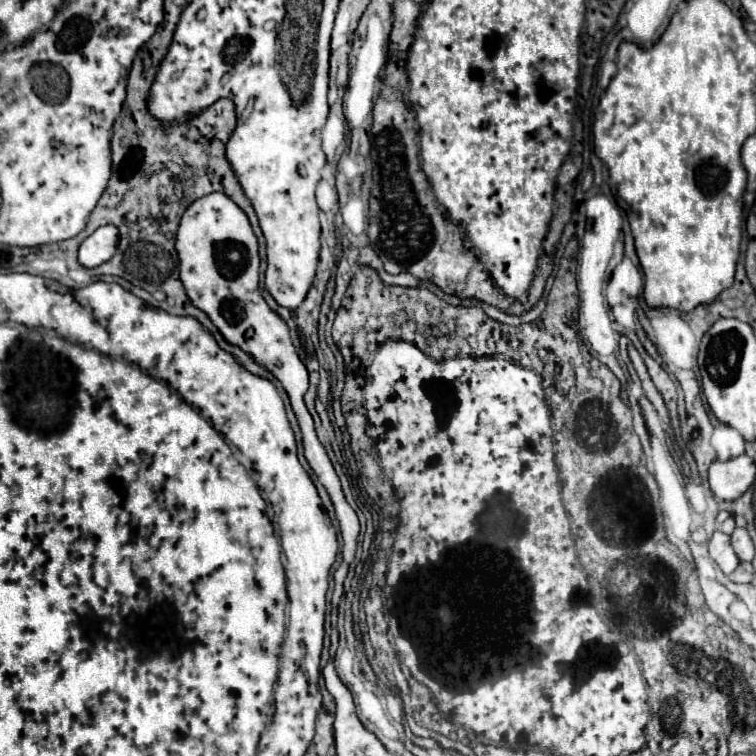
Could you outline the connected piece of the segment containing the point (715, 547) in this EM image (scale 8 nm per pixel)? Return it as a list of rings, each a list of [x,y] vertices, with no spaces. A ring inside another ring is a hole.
[[[716,530],[716,532],[712,534],[708,546],[710,546],[710,558],[720,566],[720,570],[722,570],[726,576],[740,564],[740,560],[738,560],[736,554],[734,554],[734,548],[732,548],[732,544],[730,544],[730,536],[726,536],[724,532]]]

